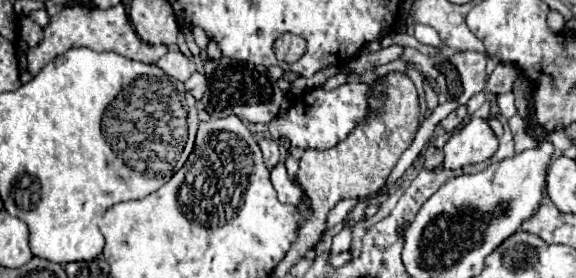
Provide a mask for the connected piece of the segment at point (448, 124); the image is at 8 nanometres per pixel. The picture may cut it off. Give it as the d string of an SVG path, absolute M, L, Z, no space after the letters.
M458 106L450 116L446 116L440 124L442 124L442 128L444 130L448 130L448 132L452 132L452 130L456 130L464 120L466 120L466 116L468 116L468 110L466 110L466 106Z

